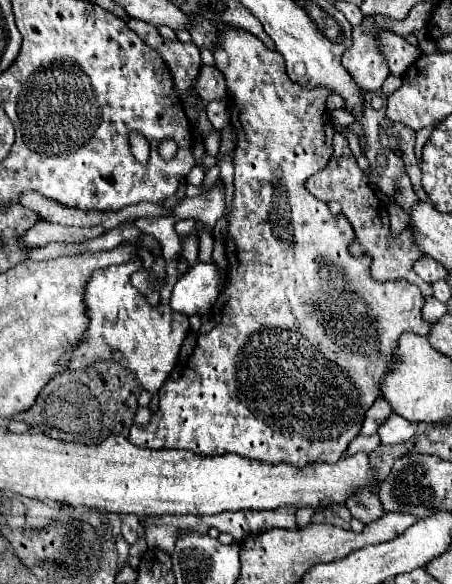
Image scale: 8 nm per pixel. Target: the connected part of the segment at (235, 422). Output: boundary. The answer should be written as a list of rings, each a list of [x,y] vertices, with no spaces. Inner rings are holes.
[[[219,26],[219,46],[213,48],[215,66],[225,74],[227,90],[229,90],[229,112],[231,112],[231,126],[237,134],[237,148],[233,152],[233,168],[235,168],[235,198],[233,210],[229,214],[229,238],[227,238],[227,280],[229,286],[223,288],[213,314],[215,314],[215,328],[209,334],[199,336],[197,346],[189,358],[187,368],[177,380],[167,379],[159,388],[159,410],[153,414],[147,426],[131,426],[129,442],[141,448],[183,448],[199,456],[221,456],[221,454],[239,454],[249,460],[259,460],[265,464],[291,464],[295,468],[303,468],[311,462],[337,462],[347,444],[359,434],[359,426],[363,424],[363,414],[367,406],[379,398],[379,382],[385,376],[385,370],[395,362],[395,342],[401,334],[429,334],[429,322],[423,320],[421,308],[425,298],[421,296],[419,288],[407,280],[397,282],[375,282],[369,274],[371,258],[361,256],[353,258],[347,246],[353,240],[353,228],[347,218],[337,218],[331,214],[329,206],[317,200],[313,194],[307,192],[305,180],[315,172],[323,170],[333,156],[333,134],[335,128],[329,120],[327,112],[327,96],[331,94],[325,86],[307,88],[299,82],[293,82],[285,72],[283,56],[265,48],[265,44],[253,36],[251,32],[235,26]]]

